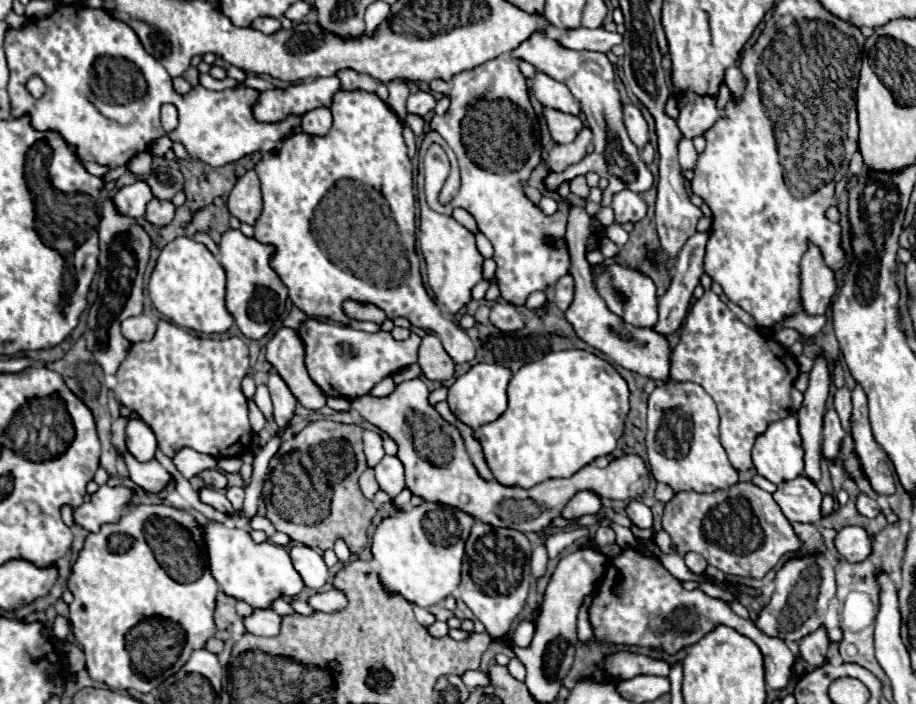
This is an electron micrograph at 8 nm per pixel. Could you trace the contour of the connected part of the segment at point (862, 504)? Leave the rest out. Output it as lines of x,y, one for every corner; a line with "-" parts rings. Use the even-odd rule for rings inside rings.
861,493
859,497
857,497
857,509
859,509
859,513
861,515
865,515
865,517
877,517
879,513
881,513
881,509
879,509
879,505
877,505
877,501
875,499
871,499
869,495
865,495
865,493

